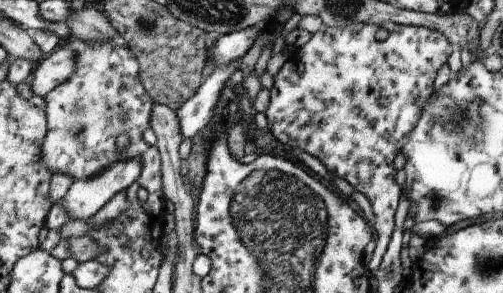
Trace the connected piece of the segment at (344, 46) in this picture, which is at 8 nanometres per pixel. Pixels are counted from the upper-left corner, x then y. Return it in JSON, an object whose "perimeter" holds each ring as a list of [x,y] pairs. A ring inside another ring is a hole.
{"perimeter":[[[396,22],[362,24],[345,28],[325,26],[324,29],[311,35],[309,41],[304,46],[295,49],[294,53],[273,77],[274,85],[271,89],[269,105],[264,111],[264,115],[267,117],[267,127],[272,134],[283,144],[288,145],[293,149],[300,149],[319,159],[326,167],[327,171],[344,179],[355,191],[358,191],[367,198],[367,201],[371,206],[371,211],[375,215],[373,229],[377,232],[376,246],[369,262],[369,271],[371,273],[374,273],[376,265],[385,253],[390,233],[393,231],[393,214],[395,213],[399,196],[402,193],[402,189],[393,181],[396,172],[395,168],[393,168],[393,158],[395,157],[395,153],[402,148],[405,138],[411,133],[418,117],[421,115],[424,105],[428,102],[430,95],[434,92],[432,85],[435,73],[437,73],[437,69],[439,69],[443,63],[446,63],[447,57],[451,55],[451,52],[451,44],[447,41],[447,38],[440,31],[429,29],[428,27],[397,24]],[[380,27],[387,30],[387,37],[385,37],[383,41],[377,41],[377,39],[375,39],[375,32]]]}

